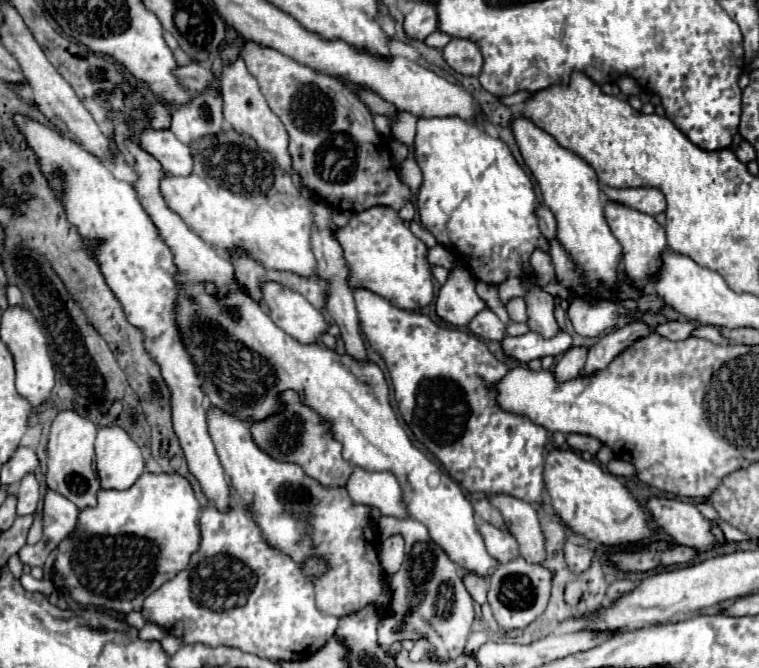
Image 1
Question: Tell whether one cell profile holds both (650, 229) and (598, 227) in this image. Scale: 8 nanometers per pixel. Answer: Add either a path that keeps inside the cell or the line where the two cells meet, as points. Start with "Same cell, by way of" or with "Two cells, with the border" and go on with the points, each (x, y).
Two cells, with the border (605, 202), (604, 216), (606, 217), (606, 222), (608, 222), (612, 234), (618, 239), (621, 246), (621, 270)

